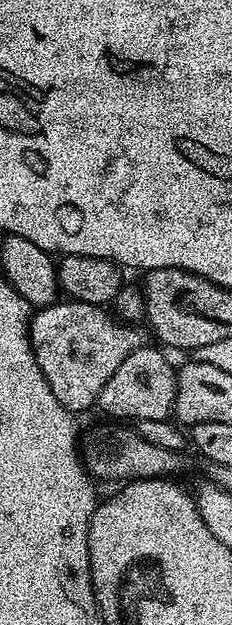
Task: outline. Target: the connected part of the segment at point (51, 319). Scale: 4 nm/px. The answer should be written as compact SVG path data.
M69 298L37 309L31 315L30 345L60 406L75 414L95 407L100 390L104 390L104 382L112 378L120 362L147 343L147 333L134 326L115 318L105 307Z

